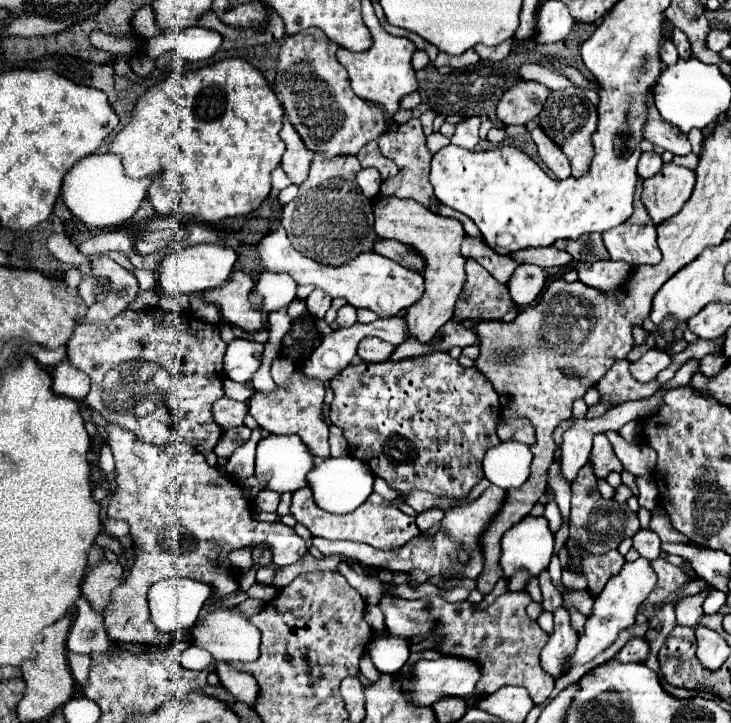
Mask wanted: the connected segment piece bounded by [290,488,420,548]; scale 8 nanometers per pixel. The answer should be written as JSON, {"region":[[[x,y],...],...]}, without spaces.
{"region":[[[300,488],[298,492],[292,494],[292,508],[290,512],[296,516],[296,520],[300,524],[304,524],[312,536],[322,536],[328,540],[358,540],[358,542],[366,542],[374,548],[398,548],[402,544],[406,544],[408,540],[412,540],[416,534],[420,534],[414,516],[404,514],[400,508],[396,506],[374,506],[370,502],[364,502],[362,506],[358,506],[354,512],[348,514],[332,514],[326,512],[322,508],[316,506],[312,490],[310,488]]]}

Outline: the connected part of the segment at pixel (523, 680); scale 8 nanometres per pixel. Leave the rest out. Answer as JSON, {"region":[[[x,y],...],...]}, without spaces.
{"region":[[[506,592],[494,604],[480,610],[474,608],[470,602],[456,602],[450,604],[438,596],[428,596],[420,600],[404,600],[400,596],[384,594],[380,598],[380,610],[386,618],[386,628],[394,636],[422,636],[438,624],[436,634],[444,636],[440,650],[452,656],[464,656],[476,660],[482,666],[482,680],[474,696],[496,692],[504,684],[526,686],[534,704],[542,704],[548,700],[554,678],[540,666],[540,648],[546,644],[546,632],[536,624],[536,620],[528,618],[526,606],[532,602],[528,592]]]}

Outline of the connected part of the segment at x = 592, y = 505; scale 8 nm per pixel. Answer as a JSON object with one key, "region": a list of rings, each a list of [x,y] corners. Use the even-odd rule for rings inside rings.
{"region":[[[588,460],[572,482],[572,512],[570,512],[570,546],[574,542],[582,544],[592,554],[606,554],[608,550],[618,548],[618,544],[634,536],[640,528],[636,512],[632,512],[626,504],[616,504],[612,500],[604,500],[596,488],[594,464]]]}

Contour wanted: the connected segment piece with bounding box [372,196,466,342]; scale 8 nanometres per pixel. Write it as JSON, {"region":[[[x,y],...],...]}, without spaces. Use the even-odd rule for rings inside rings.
{"region":[[[398,196],[374,198],[372,210],[376,216],[374,230],[380,238],[398,240],[402,244],[414,246],[426,260],[426,270],[424,270],[426,290],[424,290],[422,298],[406,310],[406,322],[410,324],[410,334],[416,336],[418,340],[426,342],[434,336],[434,332],[438,332],[438,328],[442,324],[446,324],[446,320],[450,320],[454,316],[454,306],[456,306],[462,286],[466,282],[466,272],[464,272],[466,258],[460,254],[460,246],[466,238],[464,226],[460,220],[438,216],[438,214],[430,212],[428,208],[424,208],[420,202],[410,200],[410,198],[406,198],[406,200],[398,198]]]}

